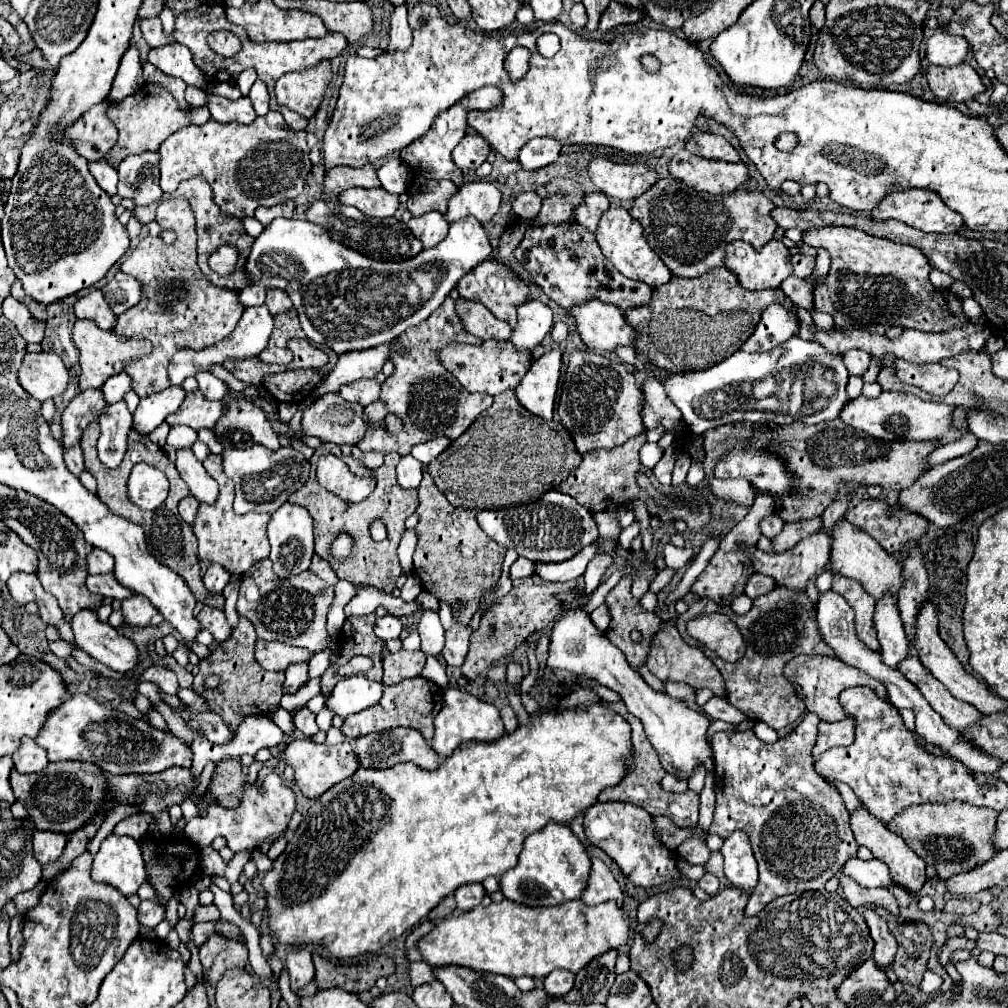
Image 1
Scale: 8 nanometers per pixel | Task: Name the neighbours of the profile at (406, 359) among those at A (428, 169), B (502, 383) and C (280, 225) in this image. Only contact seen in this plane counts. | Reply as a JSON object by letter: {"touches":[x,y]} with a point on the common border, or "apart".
{"A":"apart","B":{"touches":[454,375]},"C":{"touches":[423,321]}}

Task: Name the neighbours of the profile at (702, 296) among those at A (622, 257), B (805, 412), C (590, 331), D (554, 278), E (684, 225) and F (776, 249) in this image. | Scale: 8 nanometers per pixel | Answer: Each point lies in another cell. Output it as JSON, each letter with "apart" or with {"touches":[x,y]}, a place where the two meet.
{"A":{"touches":[663,283]},"B":{"touches":[706,368]},"C":{"touches":[634,329]},"D":{"touches":[642,305]},"E":{"touches":[696,276]},"F":{"touches":[742,285]}}

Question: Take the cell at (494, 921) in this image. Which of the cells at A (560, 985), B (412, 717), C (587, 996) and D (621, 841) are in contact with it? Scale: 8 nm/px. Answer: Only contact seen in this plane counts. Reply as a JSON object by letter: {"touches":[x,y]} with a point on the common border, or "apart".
{"A":{"touches":[561,968]},"B":"apart","C":{"touches":[594,958]},"D":"apart"}

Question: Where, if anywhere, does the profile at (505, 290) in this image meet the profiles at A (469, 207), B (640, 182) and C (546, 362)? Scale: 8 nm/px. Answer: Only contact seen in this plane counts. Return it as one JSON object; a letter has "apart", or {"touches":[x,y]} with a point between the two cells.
{"A":"apart","B":"apart","C":"apart"}

